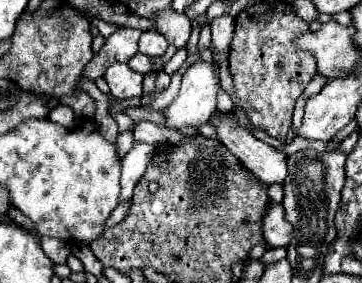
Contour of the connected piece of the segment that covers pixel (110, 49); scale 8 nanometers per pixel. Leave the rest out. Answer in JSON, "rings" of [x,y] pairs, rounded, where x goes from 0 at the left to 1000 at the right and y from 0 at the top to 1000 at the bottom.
{"rings":[[[334,95],[307,131],[296,131],[285,173],[257,194],[240,223],[229,265],[246,279],[273,279],[307,223],[351,223],[378,187],[378,145],[390,131],[384,102]]]}

